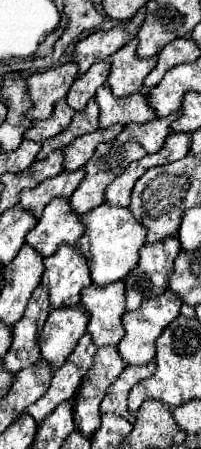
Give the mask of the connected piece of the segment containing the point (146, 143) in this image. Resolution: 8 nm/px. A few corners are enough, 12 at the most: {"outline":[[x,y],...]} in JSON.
{"outline":[[180,112],[122,130],[118,142],[136,140],[146,152],[158,152]]}

